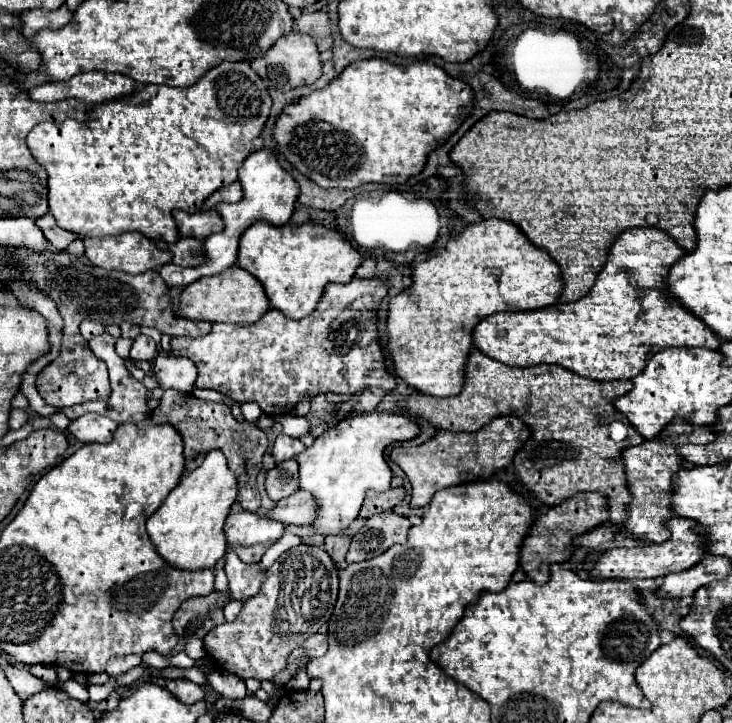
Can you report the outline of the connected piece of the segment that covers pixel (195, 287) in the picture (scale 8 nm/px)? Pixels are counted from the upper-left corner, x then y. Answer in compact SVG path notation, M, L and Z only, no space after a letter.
M238 265L228 267L220 275L202 277L188 285L178 303L178 315L190 321L222 321L222 323L254 323L270 309L268 299L264 297L264 287L256 277Z

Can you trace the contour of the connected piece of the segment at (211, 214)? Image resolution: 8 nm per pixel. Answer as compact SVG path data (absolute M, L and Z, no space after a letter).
M214 209L202 211L202 213L178 211L178 231L182 237L204 239L212 233L218 233L220 229L222 229L222 221Z

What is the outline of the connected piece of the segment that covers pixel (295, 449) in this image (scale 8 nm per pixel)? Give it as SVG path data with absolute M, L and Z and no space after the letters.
M280 433L276 437L276 443L272 447L272 457L276 459L276 463L282 463L286 459L292 459L296 457L298 453L302 453L306 447L300 439L294 439L294 437L288 437L286 433Z

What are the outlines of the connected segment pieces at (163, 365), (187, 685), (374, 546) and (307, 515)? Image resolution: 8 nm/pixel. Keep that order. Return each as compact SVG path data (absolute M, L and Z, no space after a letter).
M160 353L156 357L152 369L156 373L158 387L162 387L162 389L176 389L176 391L190 393L194 387L196 367L192 365L192 361L188 361L184 357L168 357L168 355Z
M170 679L166 683L166 689L182 703L196 703L204 699L204 691L200 685L188 681L188 679Z
M392 511L374 515L366 519L366 525L354 535L348 549L346 561L364 561L384 553L394 543L406 543L410 531L410 521Z
M296 491L282 501L276 501L276 507L268 509L264 517L282 525L308 525L312 523L312 517L316 517L316 503L308 493Z

